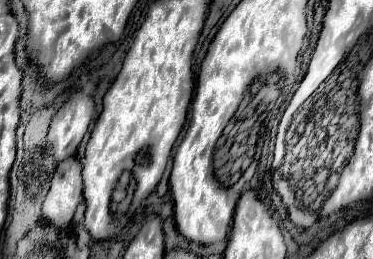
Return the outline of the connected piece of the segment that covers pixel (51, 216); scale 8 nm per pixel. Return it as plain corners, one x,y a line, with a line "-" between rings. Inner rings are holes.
67,158
57,164
51,188
43,202
43,218
59,228
69,226
75,208
83,202
83,182
81,182
81,160

